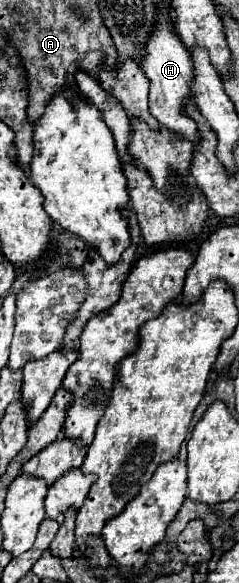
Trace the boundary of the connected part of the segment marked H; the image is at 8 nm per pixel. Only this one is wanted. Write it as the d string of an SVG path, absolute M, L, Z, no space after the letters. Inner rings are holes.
M161 23L161 27L157 29L157 35L153 35L153 39L149 39L149 55L145 59L143 71L145 71L147 79L151 81L151 89L149 89L151 115L175 137L181 137L181 139L191 141L193 145L199 145L201 137L199 137L197 123L185 113L187 103L193 99L193 89L191 89L193 59L191 59L189 51L185 51L185 45L181 43L181 39L177 37L173 27L165 27L165 23Z

